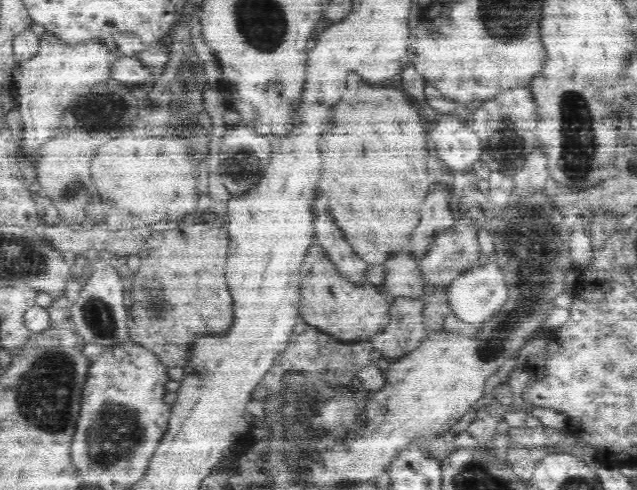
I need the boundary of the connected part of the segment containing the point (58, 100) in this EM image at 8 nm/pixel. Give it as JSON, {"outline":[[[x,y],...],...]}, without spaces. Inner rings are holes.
{"outline":[[[46,32],[41,39],[41,47],[34,57],[20,63],[21,78],[18,82],[16,101],[20,103],[18,111],[22,117],[22,137],[20,137],[20,159],[28,161],[32,169],[38,169],[38,161],[42,159],[42,145],[48,143],[52,137],[58,137],[60,125],[64,121],[64,113],[68,111],[68,101],[74,101],[78,96],[87,94],[93,84],[110,80],[108,65],[112,60],[121,57],[102,48],[98,42],[80,45],[78,48],[68,48],[58,42],[54,36]]]}

